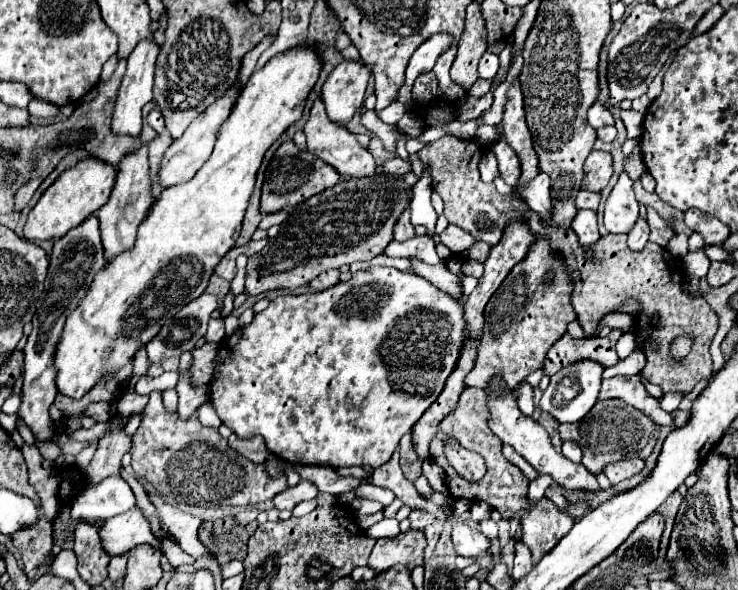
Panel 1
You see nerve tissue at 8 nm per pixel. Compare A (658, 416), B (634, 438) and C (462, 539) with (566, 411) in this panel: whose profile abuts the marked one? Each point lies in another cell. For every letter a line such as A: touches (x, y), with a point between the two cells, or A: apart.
A: touches (599, 390)
B: touches (583, 416)
C: apart

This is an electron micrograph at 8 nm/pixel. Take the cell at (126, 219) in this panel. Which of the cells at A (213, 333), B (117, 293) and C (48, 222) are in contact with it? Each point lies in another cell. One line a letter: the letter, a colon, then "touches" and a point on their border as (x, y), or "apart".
A: apart
B: touches (136, 231)
C: touches (111, 190)

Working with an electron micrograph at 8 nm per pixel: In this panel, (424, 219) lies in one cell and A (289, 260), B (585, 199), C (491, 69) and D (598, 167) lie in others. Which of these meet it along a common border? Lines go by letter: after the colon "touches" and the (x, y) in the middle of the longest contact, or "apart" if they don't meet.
A: touches (411, 197)
B: apart
C: apart
D: apart

